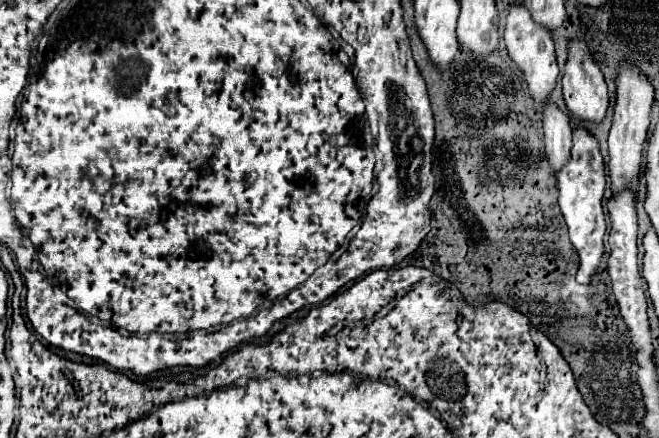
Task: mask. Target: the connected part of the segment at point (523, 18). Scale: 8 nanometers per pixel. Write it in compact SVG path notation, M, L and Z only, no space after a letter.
M512 3L512 9L506 17L504 41L506 41L506 49L508 49L510 59L524 71L526 83L530 87L530 93L532 93L534 101L538 105L548 103L550 91L554 89L556 79L558 79L558 63L556 63L556 55L554 55L552 33L544 25L534 23L530 11L522 3Z

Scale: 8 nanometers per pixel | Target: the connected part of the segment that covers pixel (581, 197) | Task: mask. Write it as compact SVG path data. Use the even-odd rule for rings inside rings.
M582 125L576 127L572 133L570 159L558 173L558 189L560 189L558 205L570 229L570 241L580 255L580 269L576 279L578 283L590 283L590 277L598 269L598 263L604 253L602 239L606 233L606 219L602 209L602 195L606 189L606 177L604 177L604 159L598 141Z

